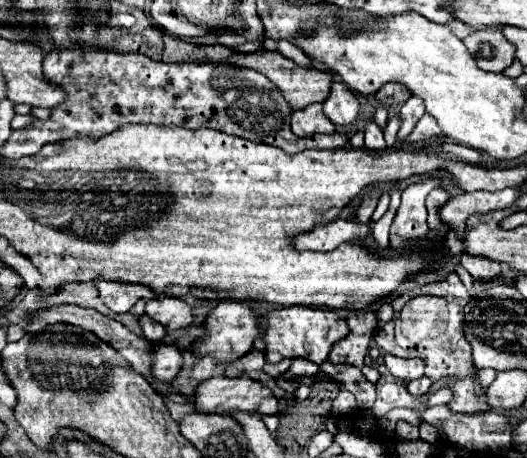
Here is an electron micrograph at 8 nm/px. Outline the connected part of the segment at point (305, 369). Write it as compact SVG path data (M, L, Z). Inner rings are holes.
M296 358L296 360L292 360L292 366L290 366L288 372L284 374L284 378L286 378L286 380L294 380L294 378L300 378L300 376L312 378L312 376L316 376L316 374L318 374L318 364L310 362L310 360L300 360L300 358Z

